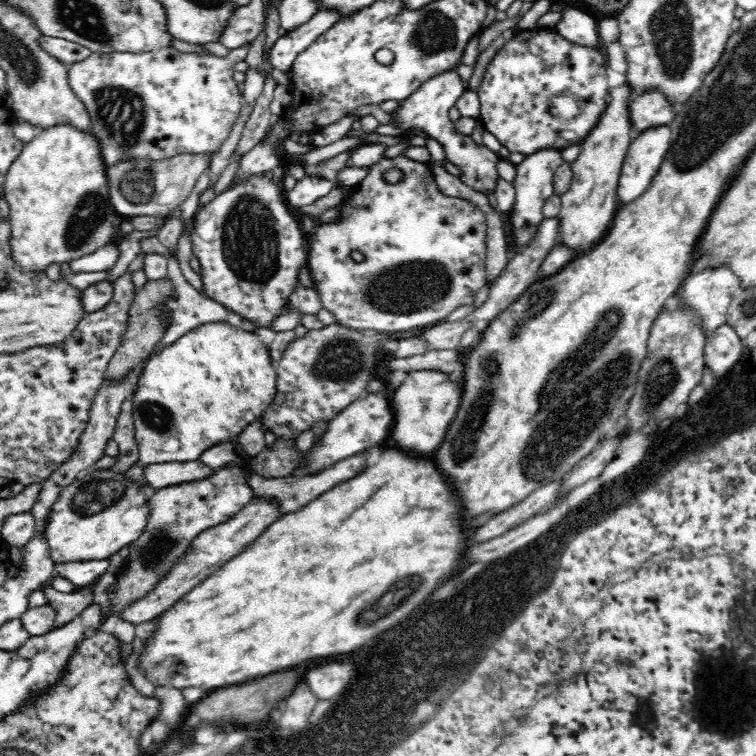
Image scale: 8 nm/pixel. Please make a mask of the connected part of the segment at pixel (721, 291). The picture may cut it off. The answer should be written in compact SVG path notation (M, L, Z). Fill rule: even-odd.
M728 266L706 267L701 272L690 272L679 286L677 291L678 300L684 309L694 311L702 319L702 331L708 333L716 330L719 326L727 322L726 312L728 306L738 292L743 290L740 285L740 278L732 273Z

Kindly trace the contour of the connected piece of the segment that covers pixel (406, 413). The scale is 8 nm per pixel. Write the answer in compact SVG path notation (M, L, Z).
M424 369L409 372L402 385L391 396L393 424L389 441L412 454L428 454L436 450L446 436L450 422L454 420L462 396L462 383L451 381L448 374Z

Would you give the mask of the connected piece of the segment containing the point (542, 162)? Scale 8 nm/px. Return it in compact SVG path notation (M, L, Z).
M548 147L542 151L534 152L534 154L526 155L522 162L516 165L516 178L512 182L516 201L510 210L510 224L512 233L509 236L515 240L511 246L514 251L519 251L526 246L530 239L536 234L539 223L545 219L543 215L543 206L546 200L553 196L553 174L554 171L564 162L560 149Z

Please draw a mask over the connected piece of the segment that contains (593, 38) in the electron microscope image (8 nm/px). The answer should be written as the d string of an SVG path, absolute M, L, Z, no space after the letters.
M571 4L561 11L561 19L554 30L574 44L602 49L597 28L596 20L586 13L582 4Z

